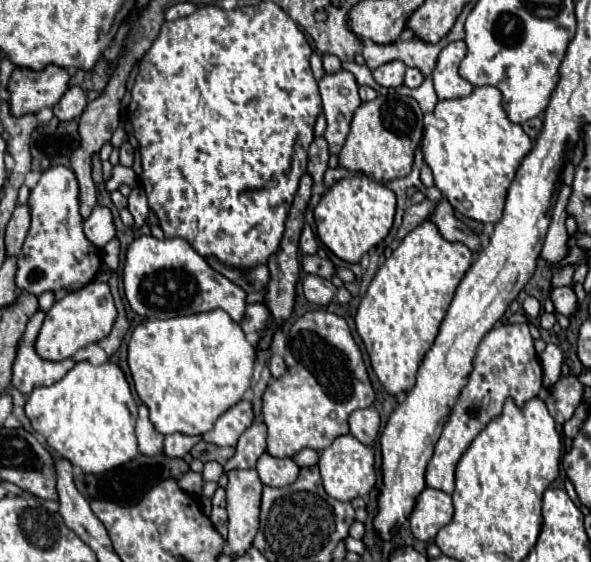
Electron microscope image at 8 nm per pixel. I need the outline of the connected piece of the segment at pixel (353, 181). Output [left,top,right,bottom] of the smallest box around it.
[315,175,395,263]

